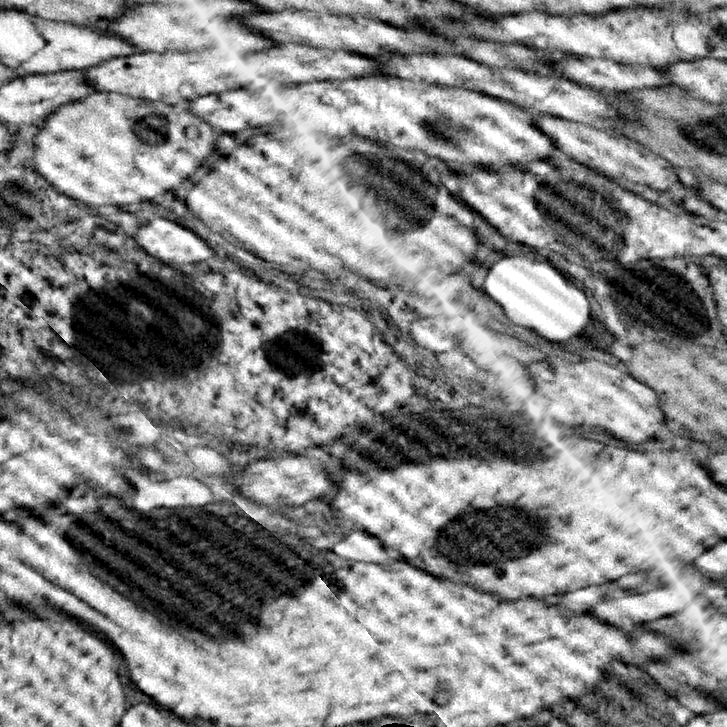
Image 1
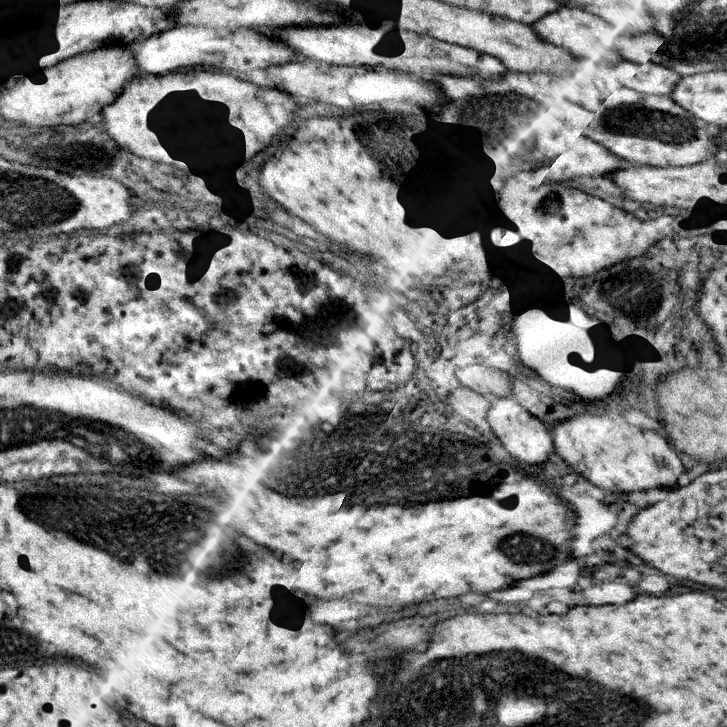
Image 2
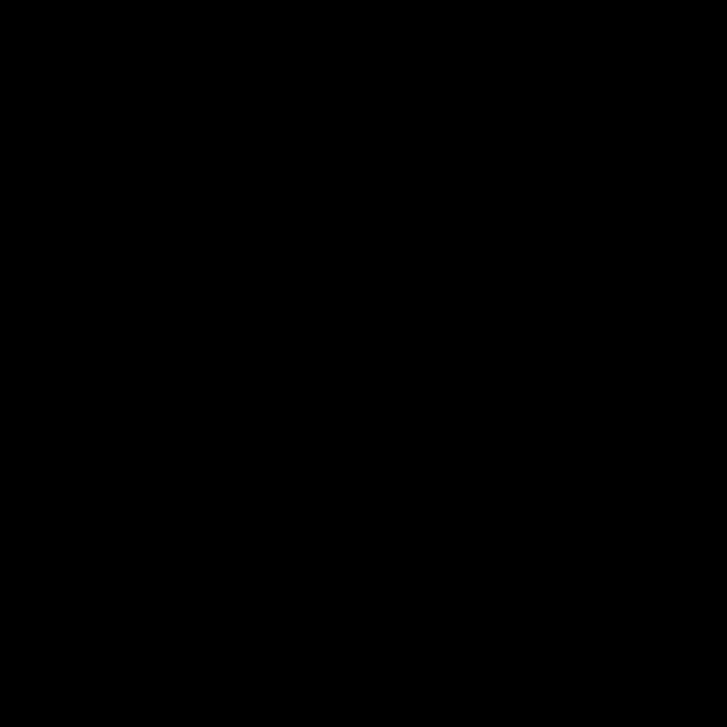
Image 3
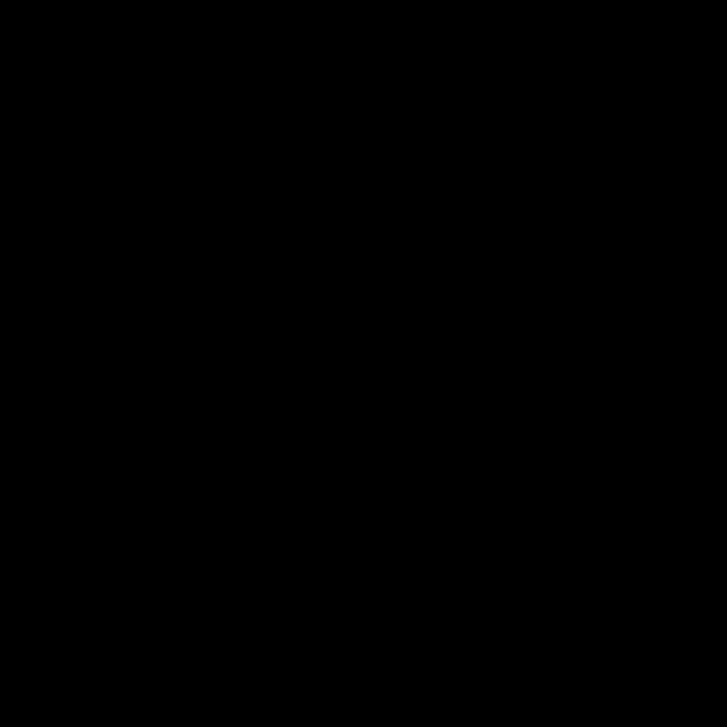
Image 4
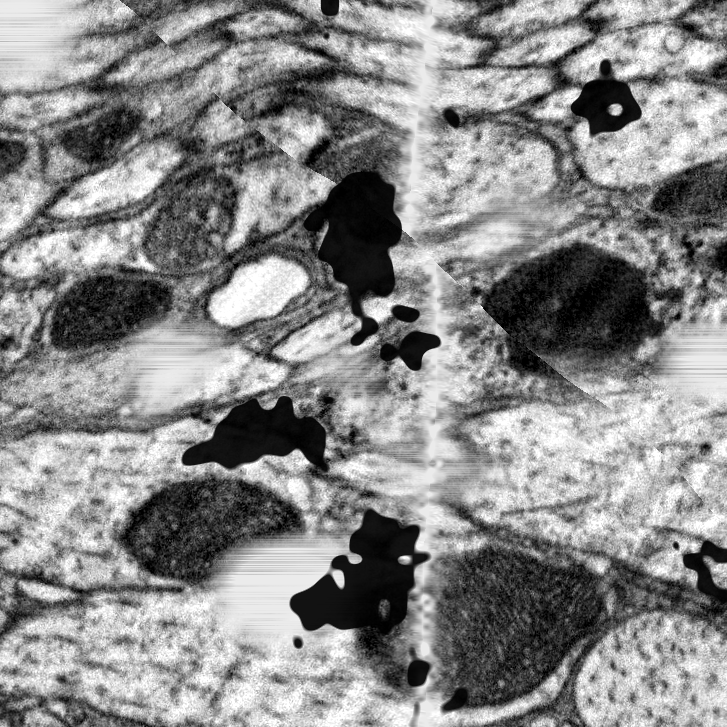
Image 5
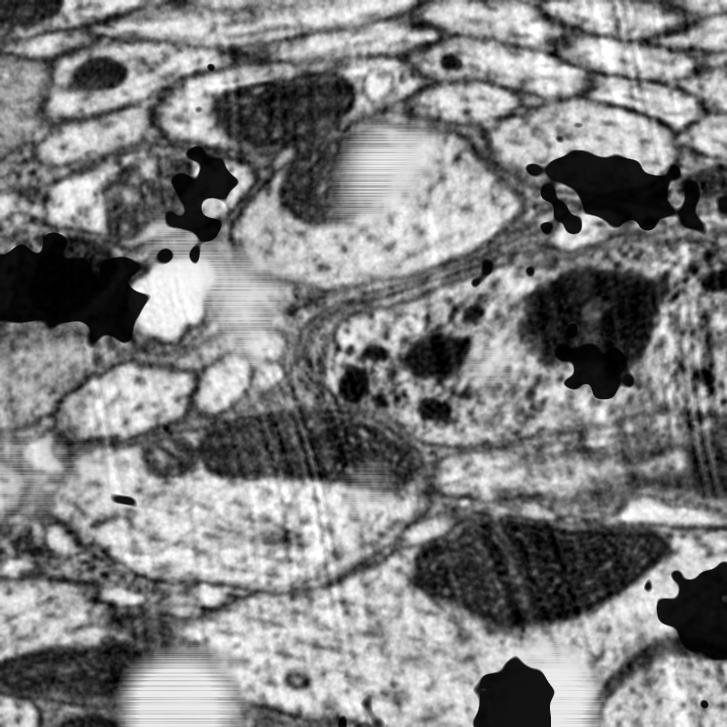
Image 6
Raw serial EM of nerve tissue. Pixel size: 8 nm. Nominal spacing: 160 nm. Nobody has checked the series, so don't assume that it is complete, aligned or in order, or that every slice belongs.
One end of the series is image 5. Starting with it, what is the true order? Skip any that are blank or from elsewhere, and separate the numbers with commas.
5, 1, 6, 2

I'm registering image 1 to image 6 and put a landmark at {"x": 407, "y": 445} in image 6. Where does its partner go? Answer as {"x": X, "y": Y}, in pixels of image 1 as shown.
{"x": 319, "y": 447}

